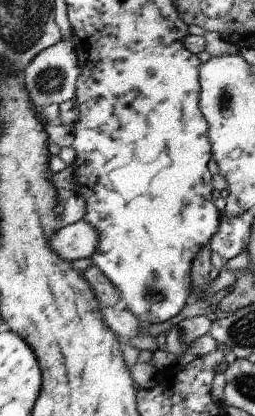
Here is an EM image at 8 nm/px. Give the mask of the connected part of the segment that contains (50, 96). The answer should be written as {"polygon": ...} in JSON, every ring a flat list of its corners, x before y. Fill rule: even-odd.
{"polygon":[[60,39,40,50,22,71,24,89,30,95,32,105,37,109,52,105,52,103,62,103,72,100,74,97,74,83,80,73,81,59,75,51,75,40]]}

